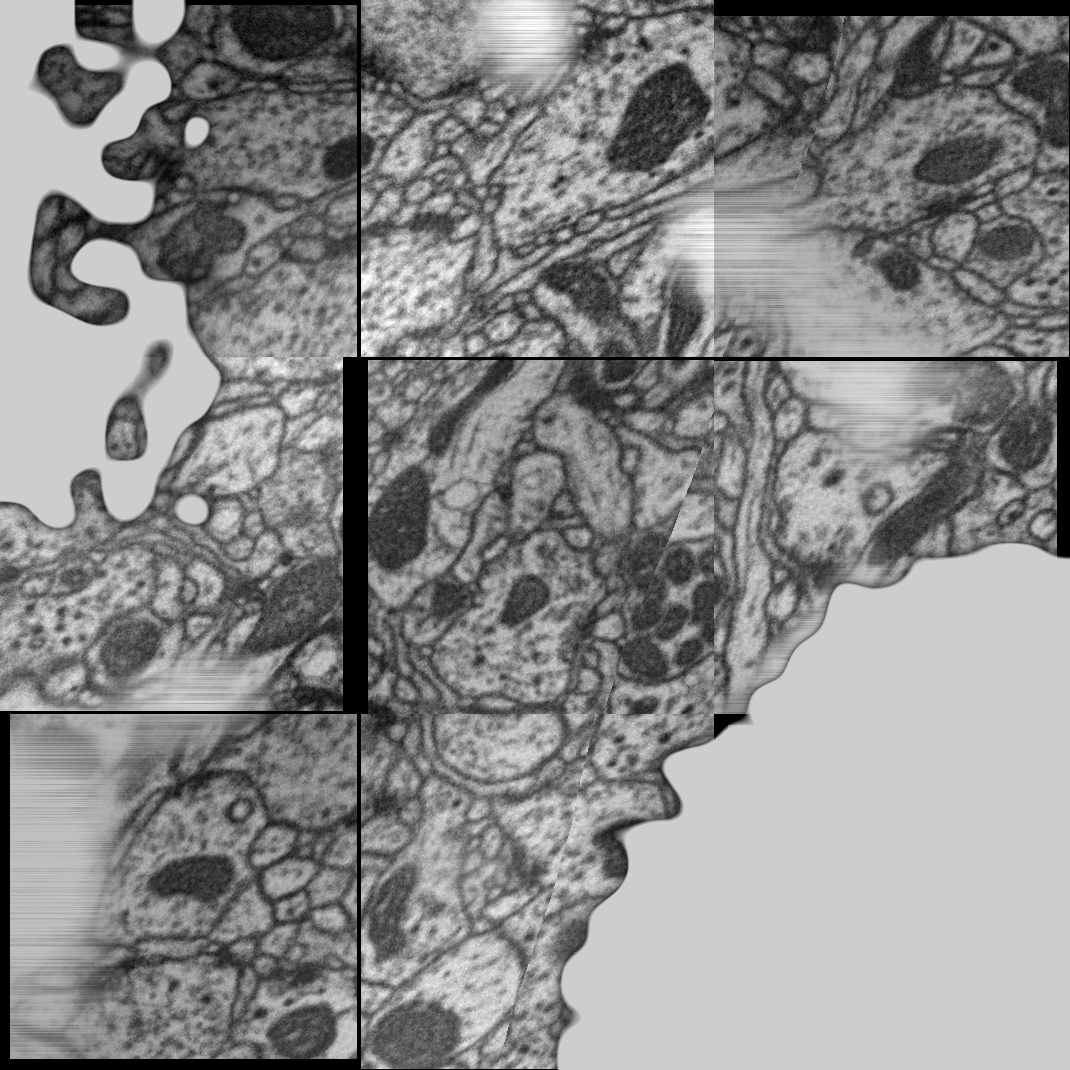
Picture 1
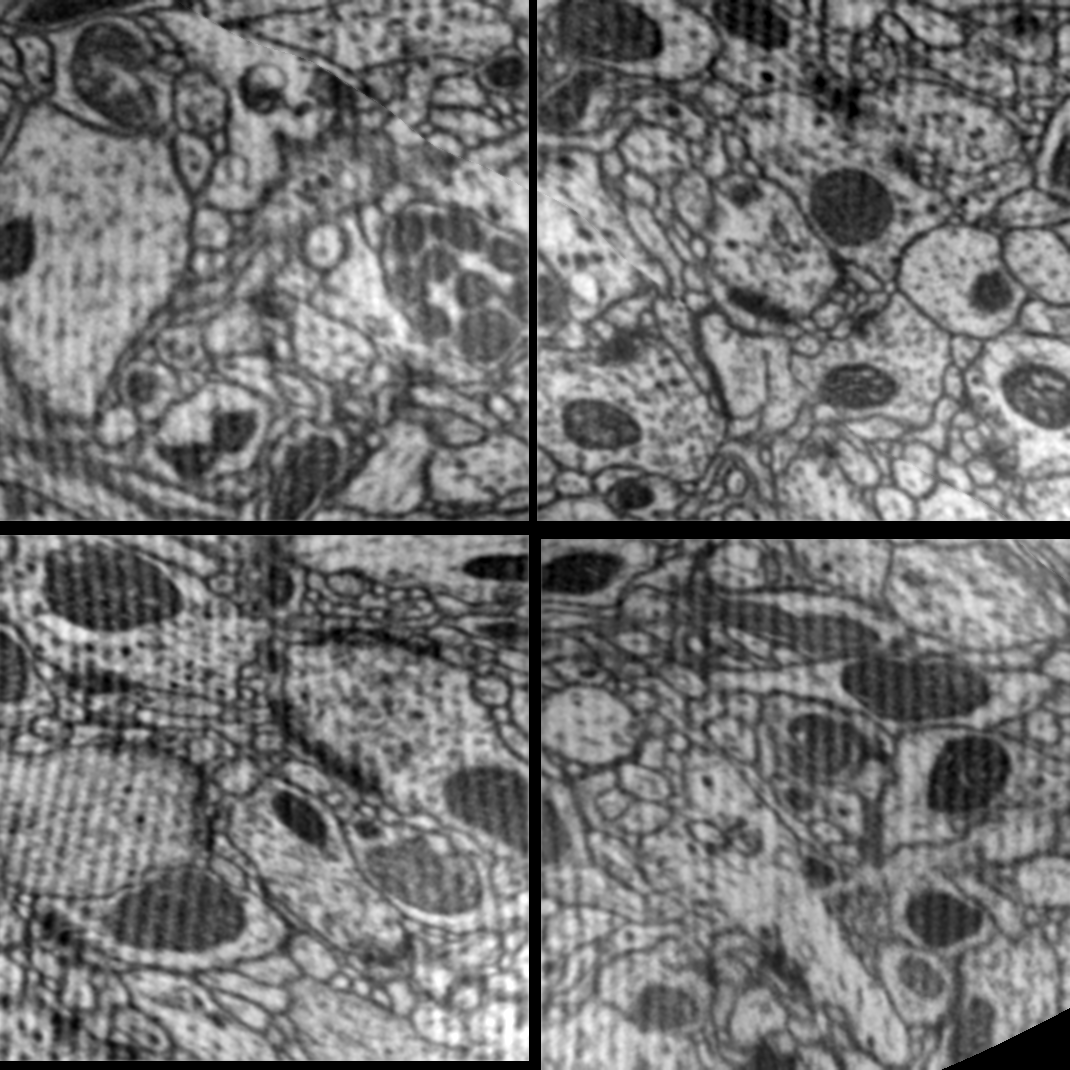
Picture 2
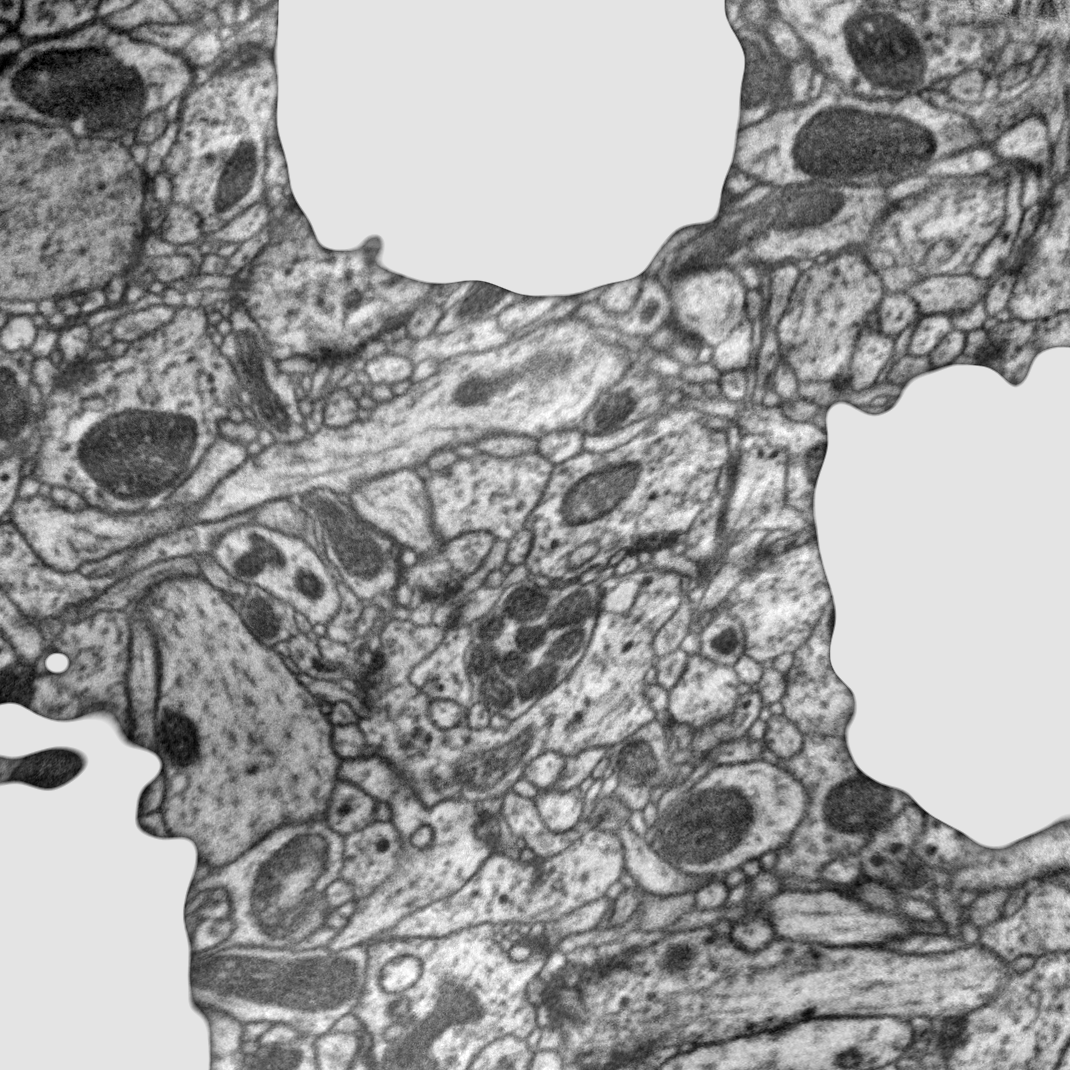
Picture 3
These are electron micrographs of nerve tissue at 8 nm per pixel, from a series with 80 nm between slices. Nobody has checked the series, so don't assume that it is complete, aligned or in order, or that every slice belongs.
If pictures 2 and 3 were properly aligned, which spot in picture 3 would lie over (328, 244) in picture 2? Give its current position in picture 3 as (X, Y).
(440, 712)

